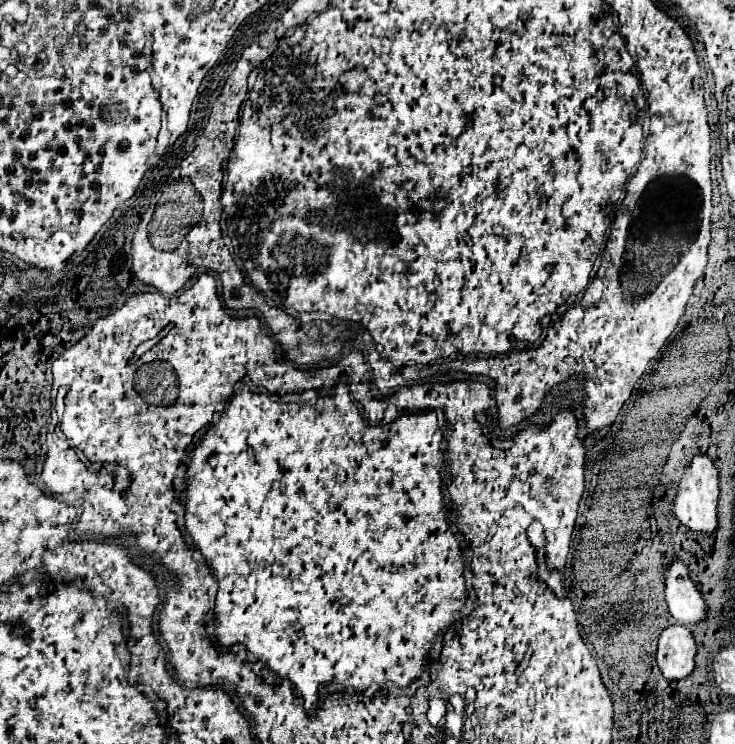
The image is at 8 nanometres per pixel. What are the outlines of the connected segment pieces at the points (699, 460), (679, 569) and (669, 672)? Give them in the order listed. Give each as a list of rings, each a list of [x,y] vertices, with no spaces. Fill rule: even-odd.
[[[697,454],[685,466],[685,472],[679,480],[679,492],[675,496],[675,518],[687,526],[689,530],[697,532],[715,532],[717,530],[717,498],[719,498],[719,478],[717,468],[713,466],[711,458],[705,454]]]
[[[673,560],[665,570],[665,602],[679,624],[699,622],[707,614],[701,592],[689,580],[687,568],[681,560]]]
[[[667,626],[657,644],[657,666],[667,680],[681,680],[695,668],[695,638],[685,626]]]

